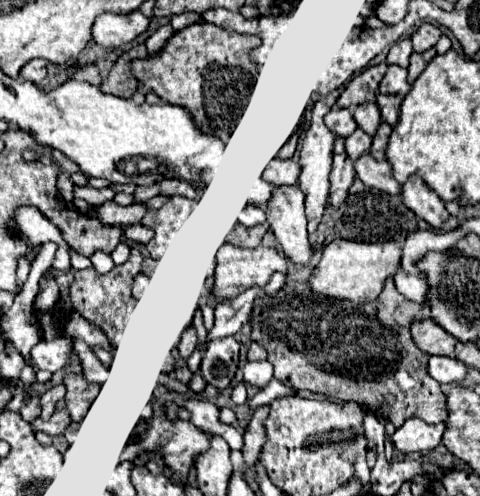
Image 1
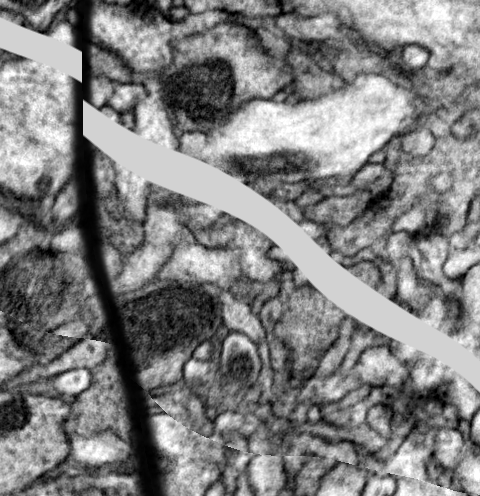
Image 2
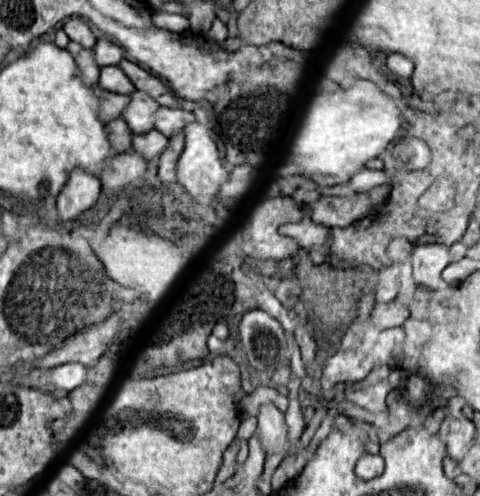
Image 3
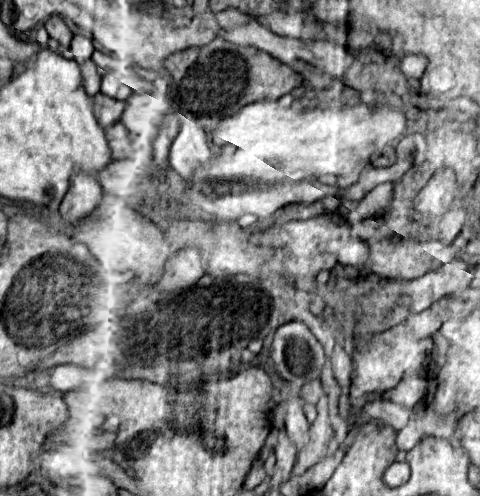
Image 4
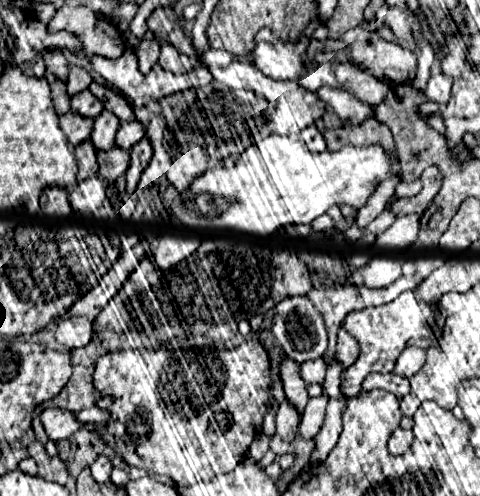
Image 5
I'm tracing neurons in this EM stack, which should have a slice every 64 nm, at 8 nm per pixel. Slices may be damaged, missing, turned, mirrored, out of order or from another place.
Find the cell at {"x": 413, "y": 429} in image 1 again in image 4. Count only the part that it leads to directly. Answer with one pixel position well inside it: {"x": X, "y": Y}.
{"x": 67, "y": 460}

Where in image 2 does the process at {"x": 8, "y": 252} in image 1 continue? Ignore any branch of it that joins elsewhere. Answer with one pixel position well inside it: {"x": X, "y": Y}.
{"x": 460, "y": 262}

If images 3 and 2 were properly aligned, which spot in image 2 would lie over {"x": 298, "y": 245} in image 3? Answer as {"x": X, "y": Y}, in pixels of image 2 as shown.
{"x": 283, "y": 268}

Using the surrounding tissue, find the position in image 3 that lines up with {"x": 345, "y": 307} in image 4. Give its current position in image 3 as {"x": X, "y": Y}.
{"x": 311, "y": 294}

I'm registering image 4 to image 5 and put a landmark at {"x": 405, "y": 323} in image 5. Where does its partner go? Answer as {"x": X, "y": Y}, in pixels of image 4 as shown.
{"x": 403, "y": 352}

